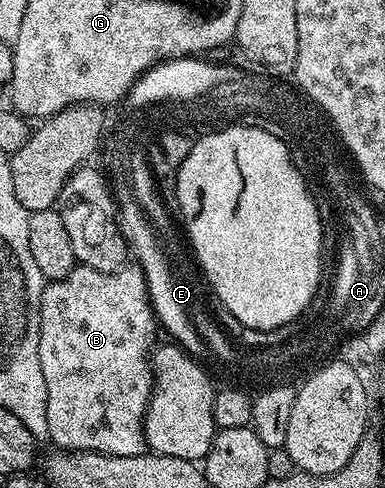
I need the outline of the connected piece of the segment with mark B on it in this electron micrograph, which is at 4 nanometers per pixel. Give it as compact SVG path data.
M78 266L67 274L67 278L46 283L41 299L41 317L39 318L39 366L43 366L43 382L47 382L47 430L49 440L57 443L58 449L67 452L98 452L108 456L146 455L145 411L149 405L149 395L153 392L153 361L151 353L158 343L159 321L154 315L153 304L149 296L148 282L140 266L126 266L118 272L100 272L84 266Z

